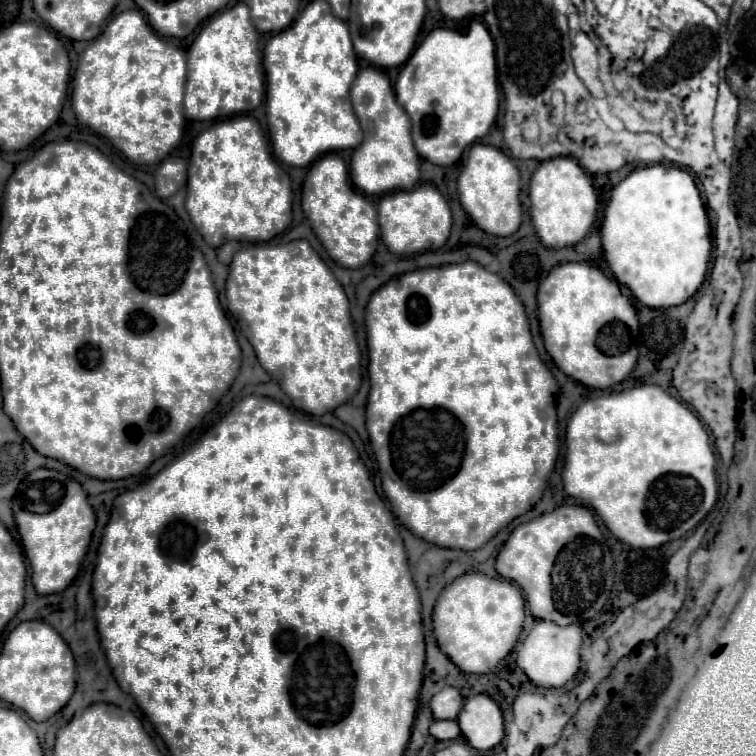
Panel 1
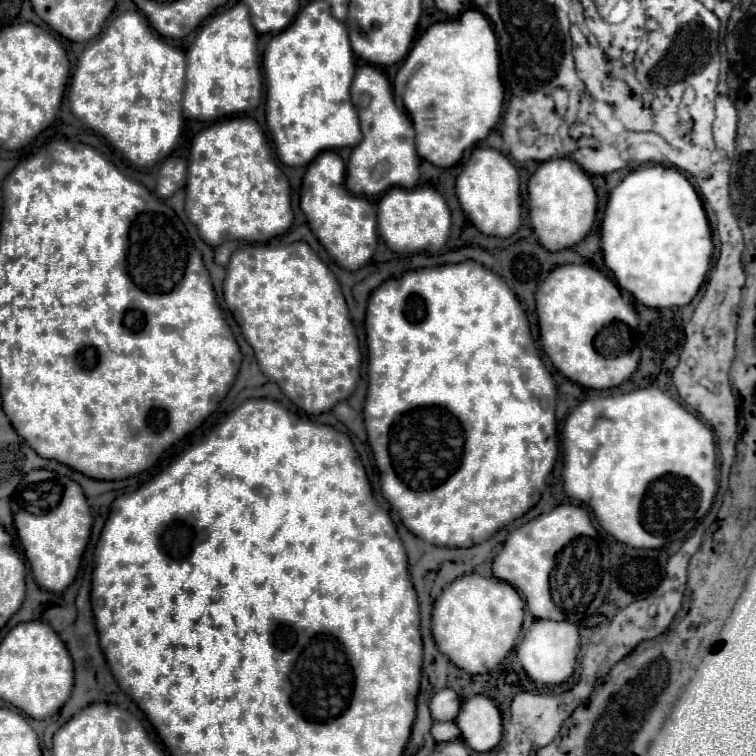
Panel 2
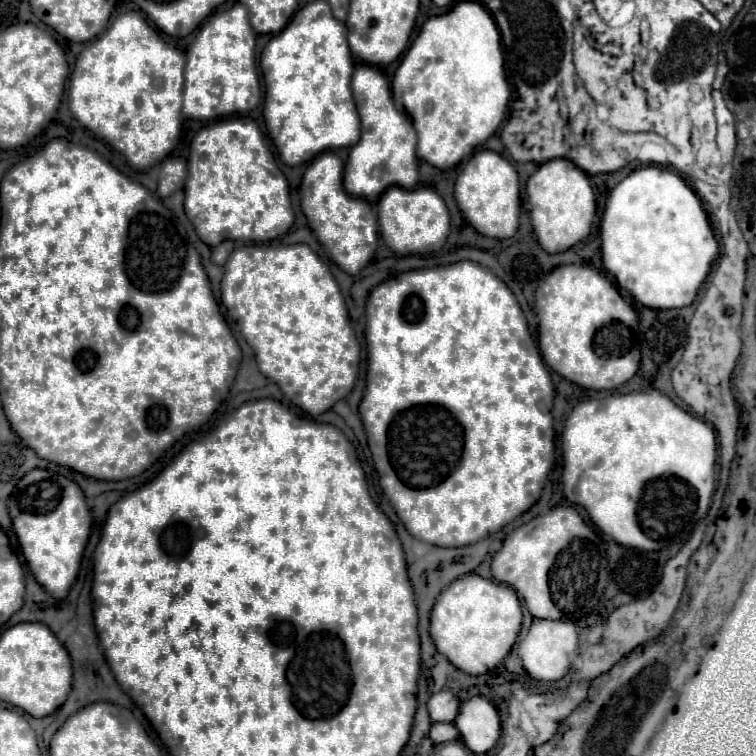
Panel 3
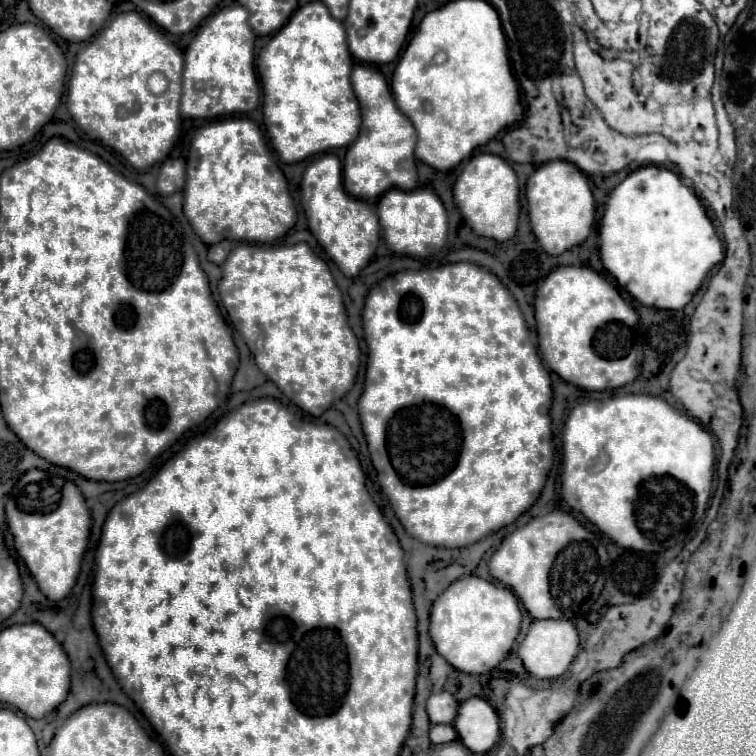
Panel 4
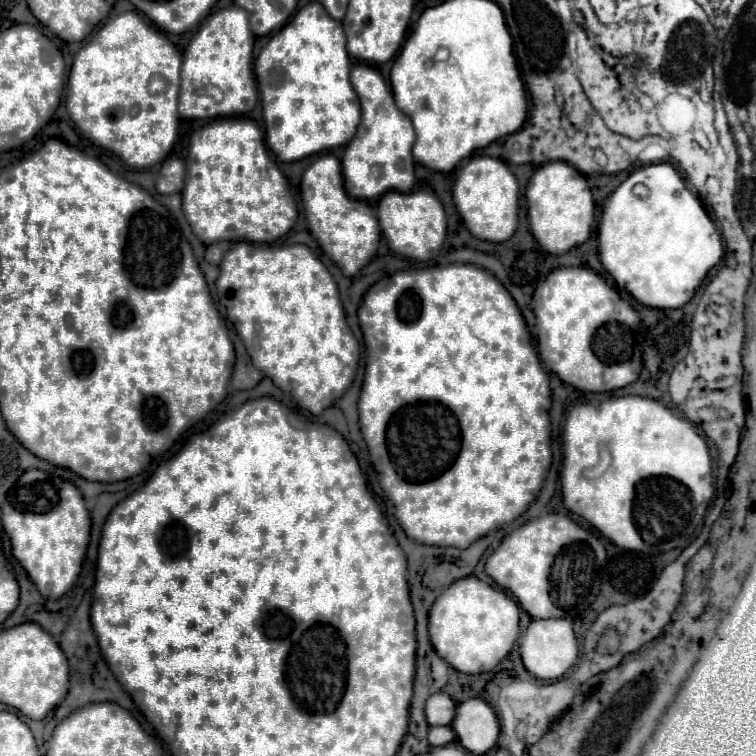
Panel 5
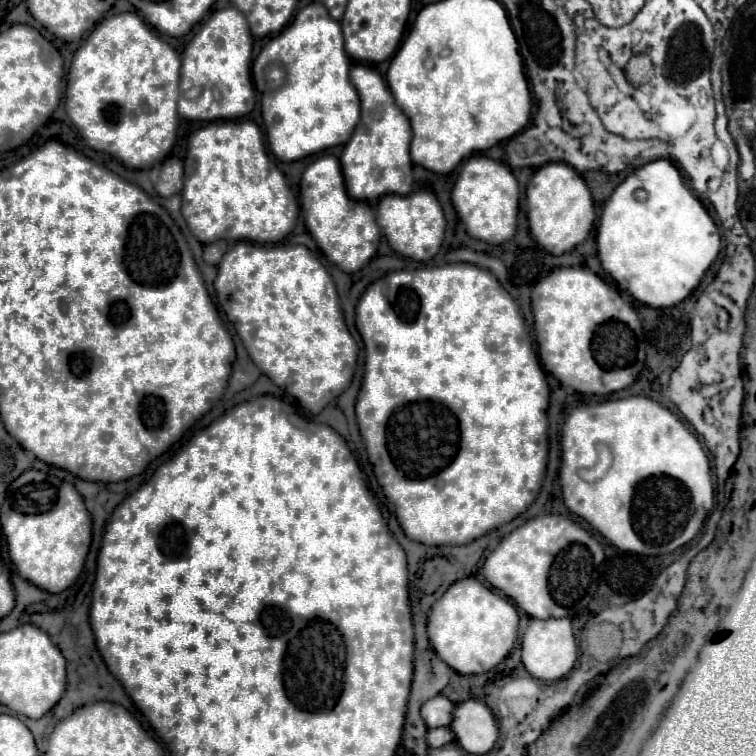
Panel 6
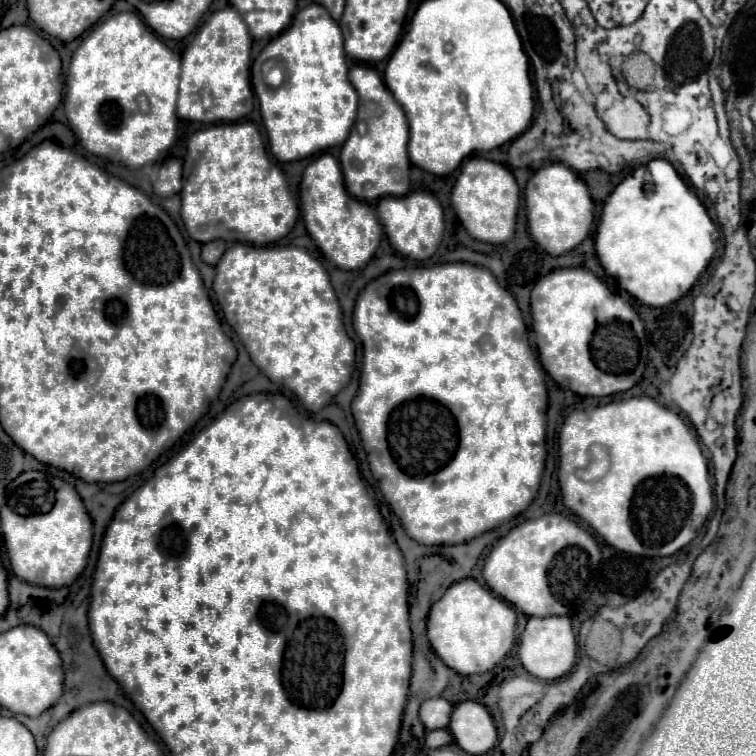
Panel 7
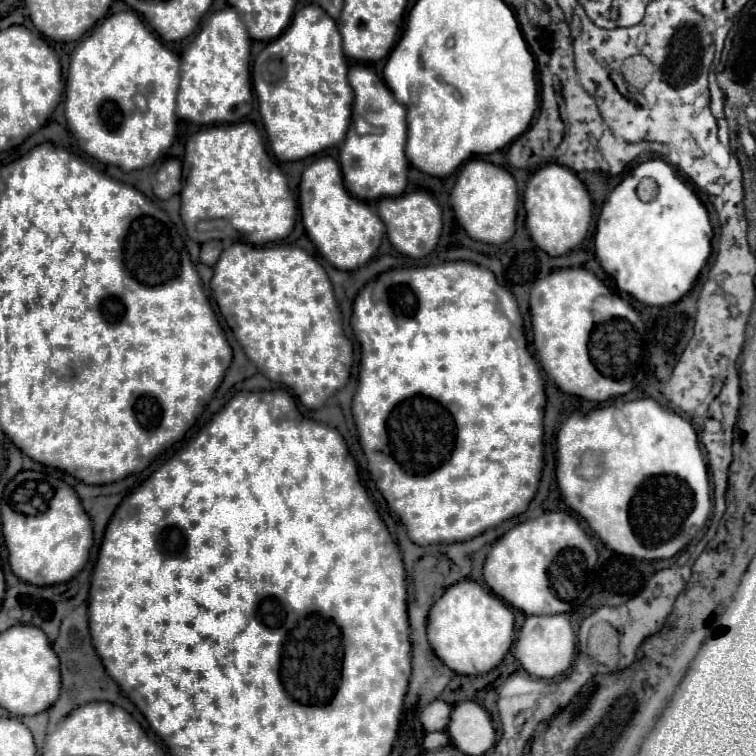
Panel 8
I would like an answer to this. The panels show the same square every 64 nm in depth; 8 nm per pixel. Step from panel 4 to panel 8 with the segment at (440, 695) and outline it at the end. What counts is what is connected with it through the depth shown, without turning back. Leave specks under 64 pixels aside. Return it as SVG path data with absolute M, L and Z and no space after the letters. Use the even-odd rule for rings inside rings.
M434 700L430 702L422 714L420 714L420 722L424 726L426 732L436 732L436 730L446 730L448 726L448 720L450 720L450 712L452 712L452 706L442 702L442 700Z

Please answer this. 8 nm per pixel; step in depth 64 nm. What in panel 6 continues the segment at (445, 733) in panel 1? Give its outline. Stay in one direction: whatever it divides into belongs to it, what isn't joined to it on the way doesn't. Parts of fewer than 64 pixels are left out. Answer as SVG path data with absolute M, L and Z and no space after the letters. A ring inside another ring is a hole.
M450 728L428 730L428 746L430 748L442 748L442 746L452 744L452 742L454 742L454 736L452 736L452 730Z

